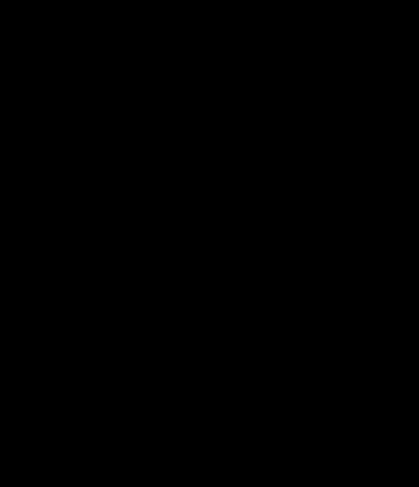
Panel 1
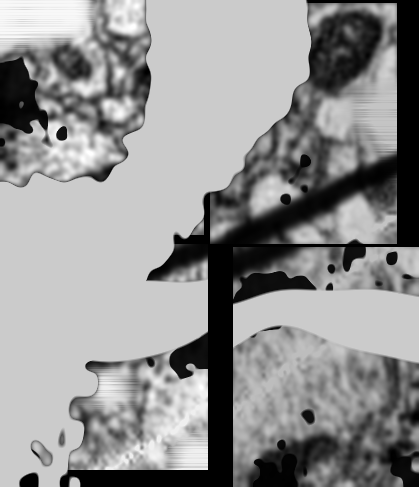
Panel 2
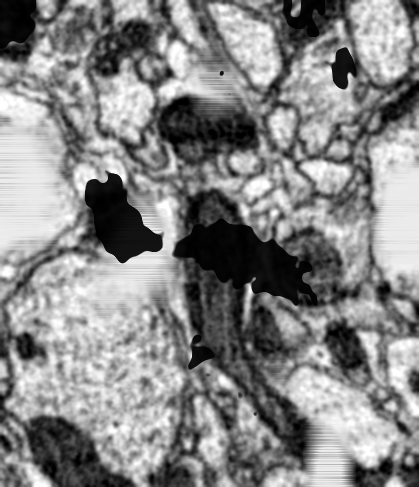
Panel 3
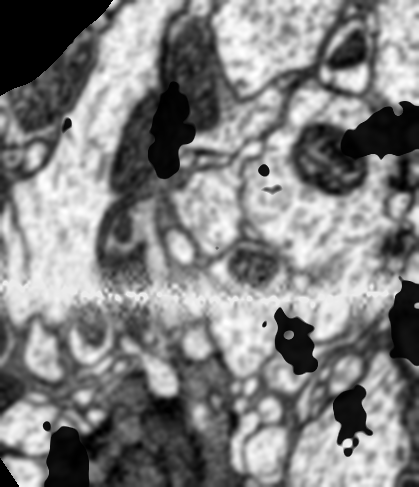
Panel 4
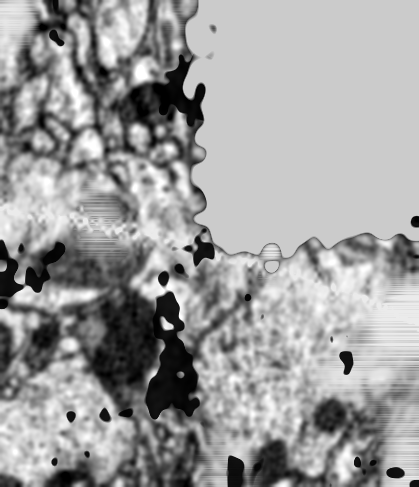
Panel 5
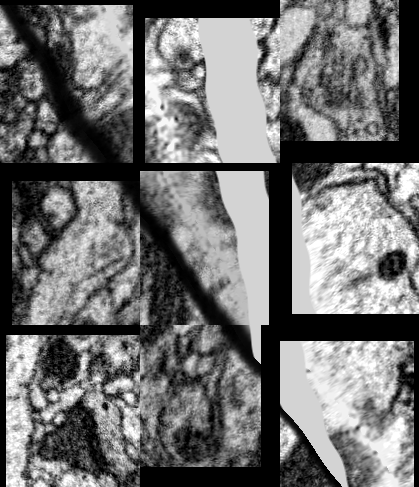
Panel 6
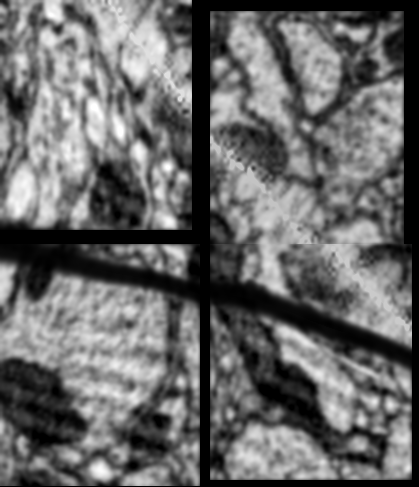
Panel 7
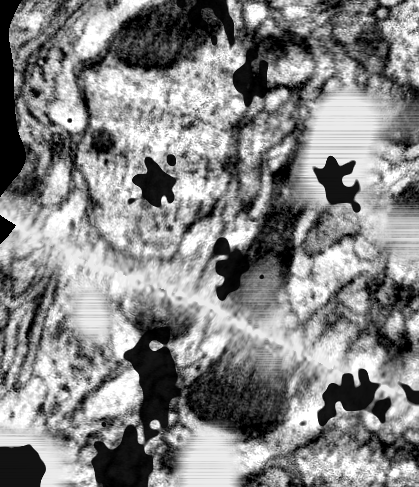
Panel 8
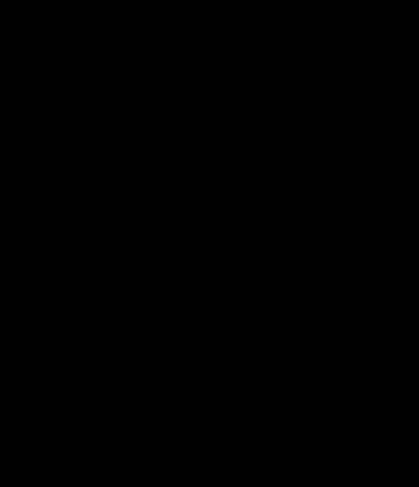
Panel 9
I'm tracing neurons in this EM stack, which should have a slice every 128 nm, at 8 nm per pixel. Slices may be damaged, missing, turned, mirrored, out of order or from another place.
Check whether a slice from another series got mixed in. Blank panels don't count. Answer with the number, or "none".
4

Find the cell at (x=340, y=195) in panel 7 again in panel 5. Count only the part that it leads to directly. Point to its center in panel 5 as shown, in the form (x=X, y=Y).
(x=27, y=104)

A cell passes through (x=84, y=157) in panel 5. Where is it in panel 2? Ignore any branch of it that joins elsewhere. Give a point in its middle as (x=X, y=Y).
(x=114, y=111)

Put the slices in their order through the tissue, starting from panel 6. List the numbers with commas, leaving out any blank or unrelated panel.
6, 8, 7, 3, 5, 2

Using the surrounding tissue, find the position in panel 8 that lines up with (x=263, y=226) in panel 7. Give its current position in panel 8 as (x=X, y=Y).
(x=296, y=321)

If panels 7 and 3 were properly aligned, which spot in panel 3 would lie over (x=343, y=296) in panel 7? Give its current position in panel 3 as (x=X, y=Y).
(x=331, y=274)

